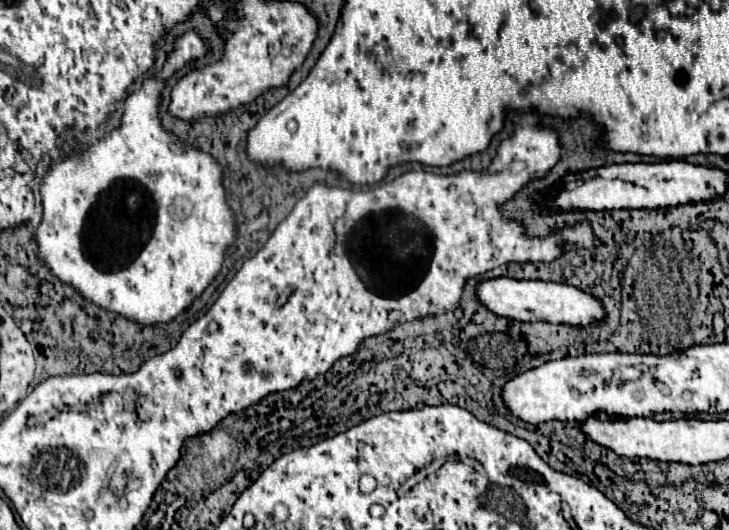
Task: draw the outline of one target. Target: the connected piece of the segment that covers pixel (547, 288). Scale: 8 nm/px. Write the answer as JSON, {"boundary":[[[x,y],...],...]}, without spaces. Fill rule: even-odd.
{"boundary":[[[498,277],[490,281],[482,281],[478,287],[478,299],[486,305],[492,313],[516,319],[516,321],[548,321],[548,323],[566,323],[572,327],[590,327],[598,321],[606,321],[606,309],[598,297],[584,293],[566,283],[552,283],[552,281],[518,281],[508,277]]]}

